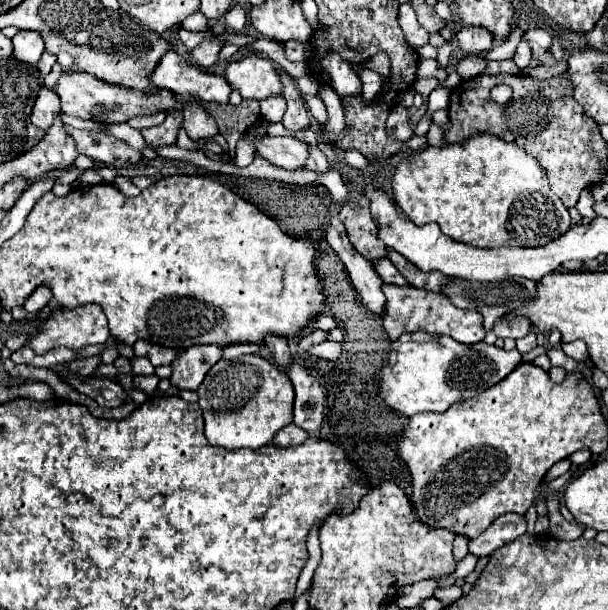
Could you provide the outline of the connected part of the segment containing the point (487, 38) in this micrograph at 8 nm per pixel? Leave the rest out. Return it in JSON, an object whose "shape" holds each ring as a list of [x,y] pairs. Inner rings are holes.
{"shape":[[[472,27],[472,29],[462,29],[458,35],[458,45],[464,49],[464,53],[484,53],[492,47],[494,37],[492,33],[488,33],[488,29],[480,29],[480,27]]]}

